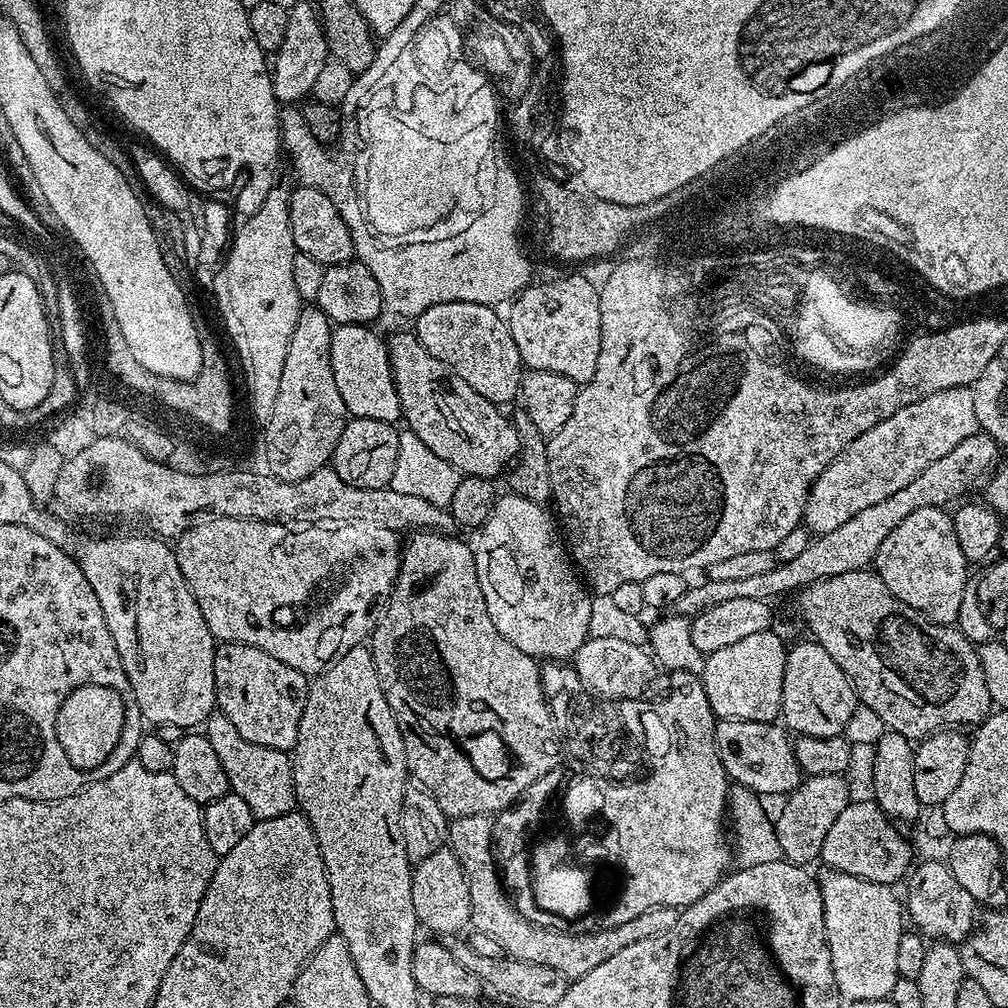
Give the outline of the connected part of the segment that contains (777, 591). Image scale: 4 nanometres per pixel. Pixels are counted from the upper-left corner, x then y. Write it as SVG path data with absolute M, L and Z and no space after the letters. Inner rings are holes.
M977 431L975 436L958 442L958 446L954 446L954 450L950 450L950 454L938 458L938 462L930 462L930 466L926 466L926 470L922 470L922 474L918 474L918 478L914 478L914 482L902 486L902 490L896 491L895 494L890 494L890 498L886 498L882 502L874 502L874 506L866 506L866 510L858 510L858 514L854 514L854 518L850 518L850 522L842 522L842 526L838 526L838 530L830 530L830 534L822 534L809 539L806 550L802 550L802 554L798 554L798 558L790 558L786 562L777 563L775 568L766 570L766 574L754 574L754 578L741 578L735 580L735 582L705 579L703 581L704 584L698 585L697 588L695 585L686 589L682 594L682 598L678 598L675 611L683 617L691 618L697 616L700 612L706 611L710 606L718 606L718 602L730 602L730 598L768 600L773 598L772 596L782 595L783 592L792 590L794 592L805 588L807 584L812 584L816 580L824 580L828 576L837 576L838 574L867 569L876 559L878 546L882 546L882 542L886 542L886 534L890 534L890 530L894 530L894 526L898 526L898 522L903 522L910 514L914 514L914 510L944 508L948 506L951 500L957 499L956 501L959 501L964 498L959 498L959 496L966 495L980 479L983 481L1001 463L1000 452L1002 452L1001 445L997 444L993 436Z

